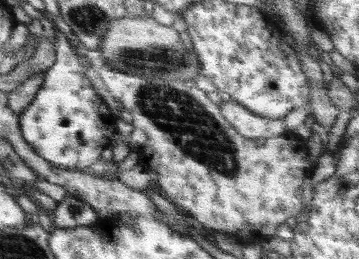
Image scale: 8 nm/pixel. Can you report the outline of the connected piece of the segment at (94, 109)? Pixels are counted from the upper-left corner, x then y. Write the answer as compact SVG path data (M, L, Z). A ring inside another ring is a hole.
M54 23L53 27L55 38L52 44L56 50L56 61L45 71L44 83L40 86L35 99L20 113L20 131L28 144L35 149L37 155L40 155L45 161L65 170L85 170L93 166L99 157L102 157L101 151L105 147L111 145L111 137L116 135L115 121L118 118L109 113L109 107L95 93L91 81L85 75L85 69L81 67L79 55L71 47L69 39Z

